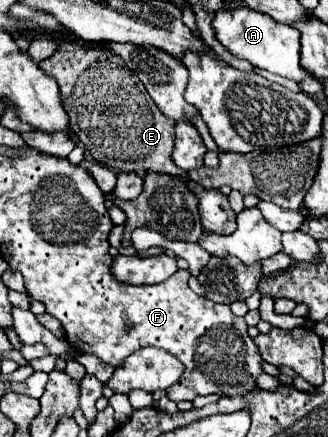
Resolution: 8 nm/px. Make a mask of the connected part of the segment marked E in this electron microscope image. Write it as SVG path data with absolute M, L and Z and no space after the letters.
M63 38L57 52L39 62L39 66L57 80L61 104L69 116L69 128L77 142L91 154L93 162L103 164L113 172L145 174L155 170L185 178L187 186L195 190L199 198L203 228L221 236L233 234L237 228L237 214L231 210L227 196L223 196L219 190L201 188L187 176L185 170L173 164L173 118L165 118L165 114L161 114L137 74L123 62L123 58L113 56L109 48L85 46L79 40Z

